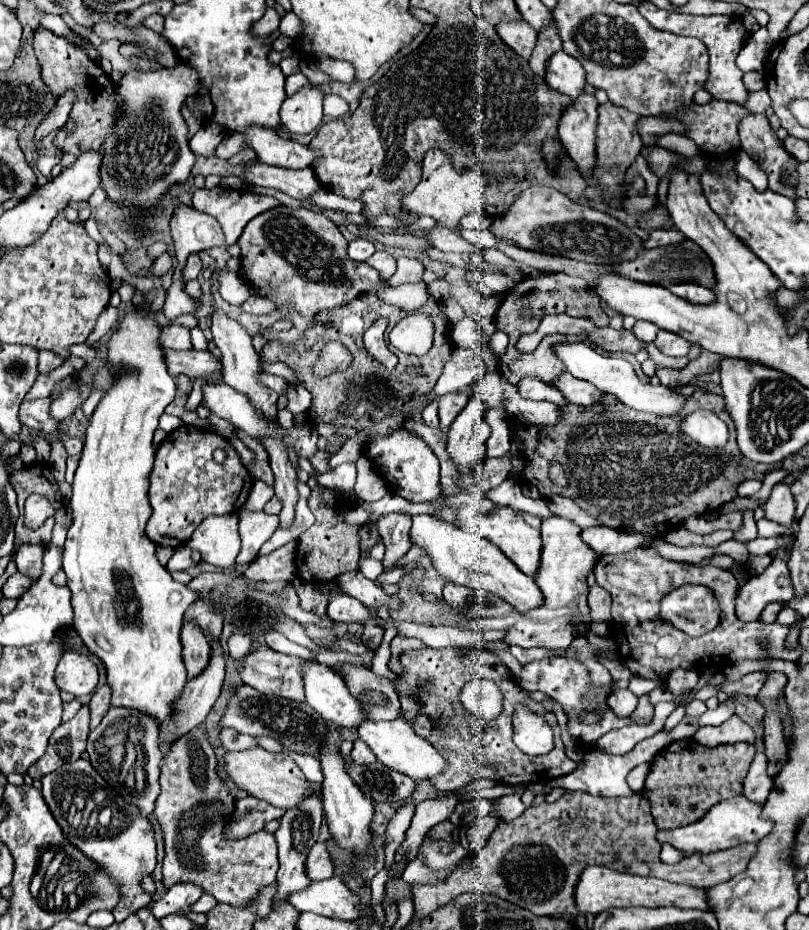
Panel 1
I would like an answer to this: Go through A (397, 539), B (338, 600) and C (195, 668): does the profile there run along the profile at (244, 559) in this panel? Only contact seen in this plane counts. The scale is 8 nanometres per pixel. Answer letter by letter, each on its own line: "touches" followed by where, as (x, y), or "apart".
A: apart
B: apart
C: apart

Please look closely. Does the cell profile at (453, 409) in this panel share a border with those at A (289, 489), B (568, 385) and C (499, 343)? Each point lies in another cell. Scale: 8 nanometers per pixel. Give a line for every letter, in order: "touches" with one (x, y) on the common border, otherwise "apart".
A: apart
B: apart
C: apart

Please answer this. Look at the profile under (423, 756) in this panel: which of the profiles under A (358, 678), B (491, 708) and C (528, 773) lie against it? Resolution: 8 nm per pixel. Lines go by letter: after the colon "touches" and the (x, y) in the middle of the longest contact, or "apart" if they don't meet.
A: touches (382, 720)
B: apart
C: touches (423, 737)

